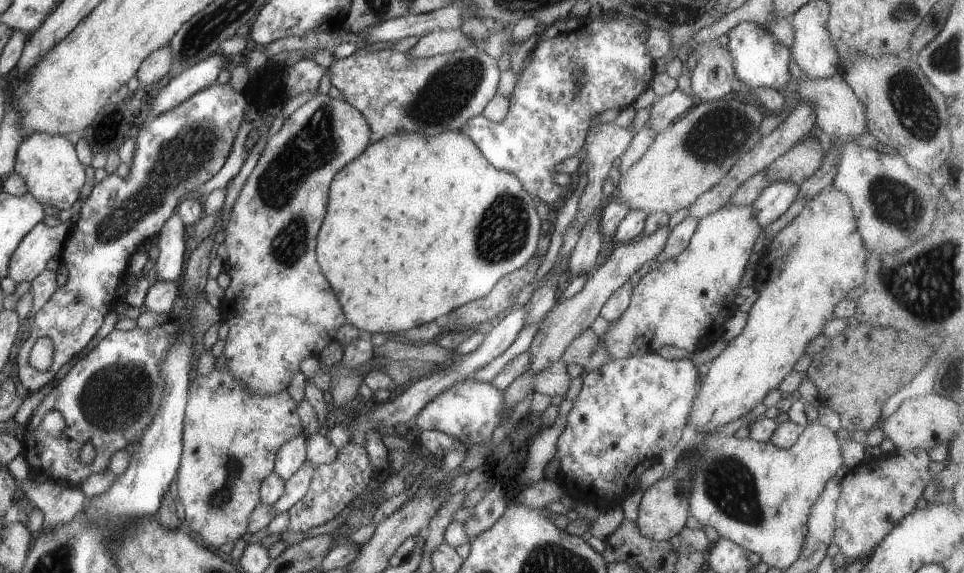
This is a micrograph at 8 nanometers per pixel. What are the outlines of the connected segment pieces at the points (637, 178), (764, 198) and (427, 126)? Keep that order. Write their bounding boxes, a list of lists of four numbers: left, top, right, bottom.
[[611,96,764,216],[752,182,798,231],[327,45,501,138]]

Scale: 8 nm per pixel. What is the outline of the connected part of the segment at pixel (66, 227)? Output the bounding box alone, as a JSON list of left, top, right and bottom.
[7,222,71,286]

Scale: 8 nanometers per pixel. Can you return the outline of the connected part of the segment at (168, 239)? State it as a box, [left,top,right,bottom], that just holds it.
[155,214,190,282]

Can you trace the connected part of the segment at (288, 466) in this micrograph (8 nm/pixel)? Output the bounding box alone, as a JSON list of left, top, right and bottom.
[274,434,306,482]

